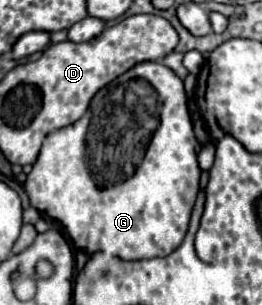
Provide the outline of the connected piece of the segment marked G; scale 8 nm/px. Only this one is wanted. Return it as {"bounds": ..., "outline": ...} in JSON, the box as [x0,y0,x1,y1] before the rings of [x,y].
{"bounds":[25,62,201,260],"outline":[[[143,62],[131,68],[129,72],[125,72],[123,76],[119,76],[109,88],[115,88],[115,92],[147,92],[147,84],[155,88],[155,100],[159,100],[159,128],[155,130],[155,136],[151,138],[151,144],[147,146],[147,156],[143,158],[143,164],[139,164],[133,176],[129,176],[121,184],[100,188],[96,180],[87,172],[85,138],[89,122],[91,122],[91,110],[88,110],[75,124],[55,130],[45,138],[39,158],[33,164],[31,174],[27,176],[25,190],[29,194],[31,206],[59,220],[65,226],[67,234],[71,236],[73,244],[77,248],[87,250],[89,256],[97,250],[103,250],[123,260],[161,258],[161,256],[169,256],[187,234],[191,210],[195,204],[195,196],[199,192],[201,168],[197,162],[197,152],[195,152],[197,140],[193,134],[193,122],[191,122],[189,108],[187,108],[183,80],[171,68],[159,62]]]}

